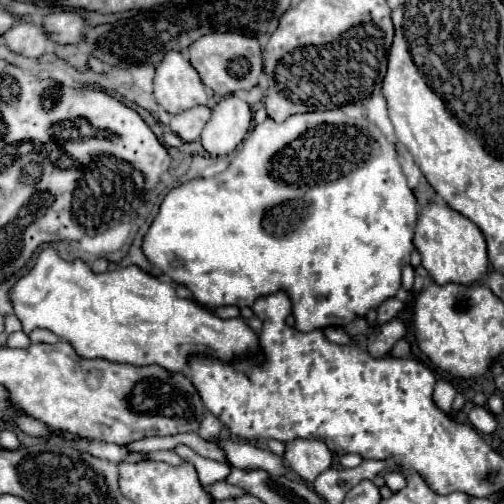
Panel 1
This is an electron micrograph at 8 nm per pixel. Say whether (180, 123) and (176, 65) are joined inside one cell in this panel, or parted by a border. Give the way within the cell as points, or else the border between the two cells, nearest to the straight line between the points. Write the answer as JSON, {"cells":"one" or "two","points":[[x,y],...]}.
{"cells":"two","points":[[168,116],[180,114],[185,110],[190,110],[191,108],[194,108],[195,106],[209,105]]}

